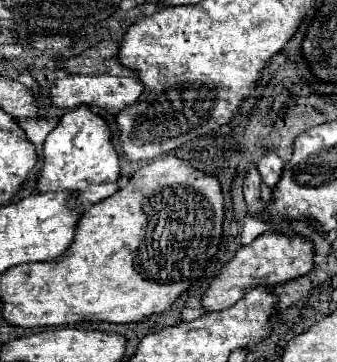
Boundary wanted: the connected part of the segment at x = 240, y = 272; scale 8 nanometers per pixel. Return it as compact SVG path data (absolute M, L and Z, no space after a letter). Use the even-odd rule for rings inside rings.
M265 231L261 233L251 245L241 247L235 257L223 265L221 273L213 277L209 283L207 291L201 297L201 307L205 311L221 311L225 307L231 307L235 301L239 301L249 289L265 285L265 287L275 287L279 283L291 281L295 277L307 275L313 267L313 243L309 239L303 239L301 235L283 235L275 231Z

